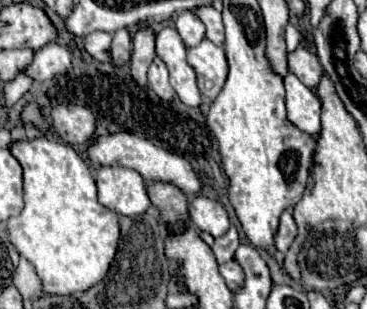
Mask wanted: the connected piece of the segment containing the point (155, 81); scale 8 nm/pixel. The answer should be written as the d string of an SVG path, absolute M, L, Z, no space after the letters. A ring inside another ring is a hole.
M155 57L155 61L151 63L147 77L149 77L149 87L151 87L161 99L171 101L171 99L175 97L175 91L173 91L173 87L169 85L167 67L165 67L165 63L163 63L159 57Z

